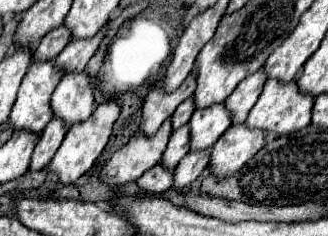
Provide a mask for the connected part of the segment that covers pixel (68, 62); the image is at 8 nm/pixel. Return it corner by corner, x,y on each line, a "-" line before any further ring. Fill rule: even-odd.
107,25
97,35
89,37
89,39
73,39
71,43
67,43
67,47
55,59
57,67
61,67
65,73
69,73
69,71
83,71
87,61
99,49
105,33
107,33

